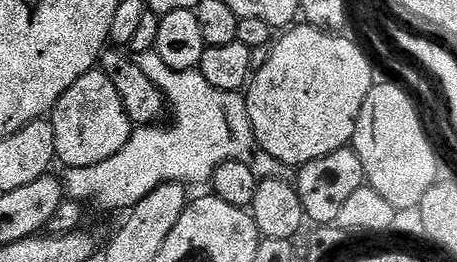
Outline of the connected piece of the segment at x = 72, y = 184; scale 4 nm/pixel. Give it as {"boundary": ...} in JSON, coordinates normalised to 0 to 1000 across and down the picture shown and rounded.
{"boundary":[[[339,187],[295,214],[293,233],[319,294],[348,347],[359,359],[365,405],[372,412],[372,454],[376,439],[376,473],[370,485],[361,477],[335,477],[330,485],[298,485],[289,504],[284,538],[232,615],[223,615],[204,637],[151,637],[136,668],[136,725],[147,756],[166,763],[177,782],[193,782],[199,760],[212,760],[236,805],[278,809],[311,752],[337,737],[359,698],[400,698],[422,706],[420,698],[453,702],[462,687],[464,664],[486,630],[503,615],[521,615],[556,660],[562,691],[571,683],[630,683],[635,641],[617,615],[591,599],[591,584],[569,573],[567,546],[560,542],[560,511],[547,477],[547,431],[543,427],[540,374],[521,347],[488,347],[468,340],[451,294],[442,294],[435,263],[427,271],[383,271],[346,218]]]}

